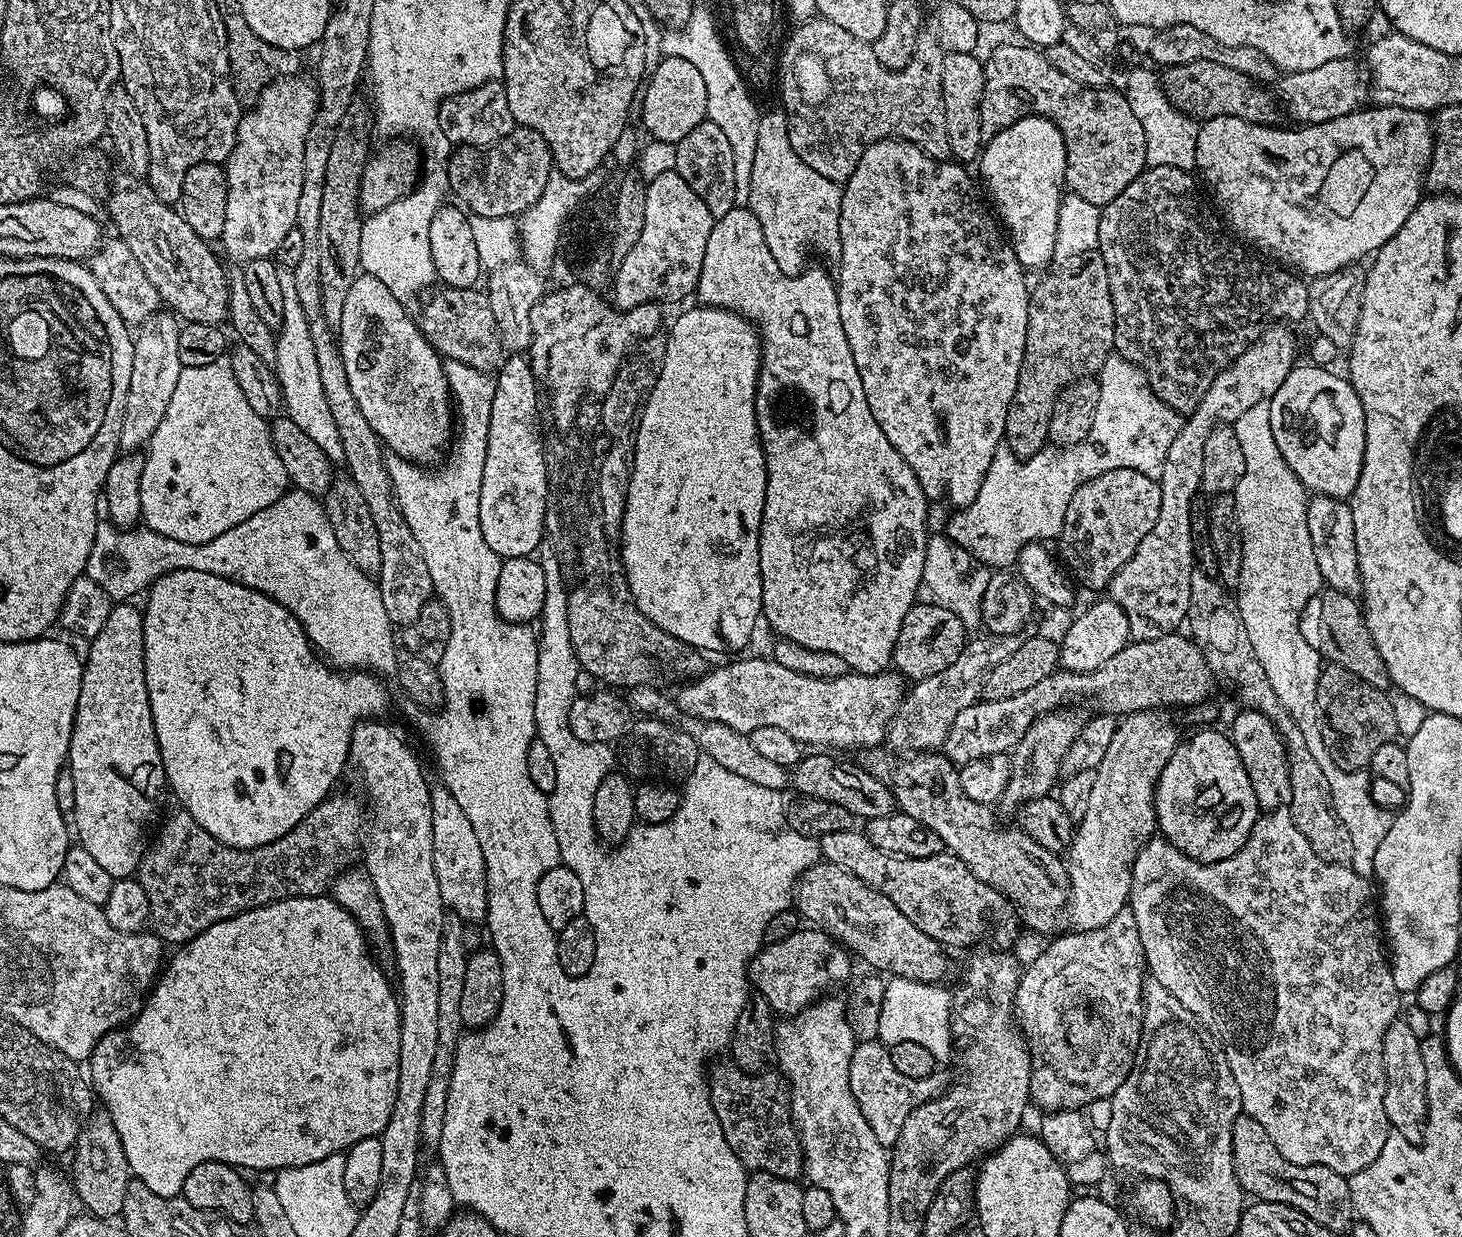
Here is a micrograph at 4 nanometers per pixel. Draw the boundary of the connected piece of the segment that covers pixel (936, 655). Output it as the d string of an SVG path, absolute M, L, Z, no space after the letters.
M917 602L912 605L906 618L902 618L902 630L898 630L898 642L892 651L892 664L901 677L917 682L950 666L965 643L966 629L958 614L942 610L942 606Z

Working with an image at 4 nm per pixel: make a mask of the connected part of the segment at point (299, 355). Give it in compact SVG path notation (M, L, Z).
M285 290L282 294L282 326L276 333L274 371L284 395L283 411L292 419L294 426L300 427L322 451L329 454L339 453L340 438L330 412L330 406L326 402L326 393L322 390L322 378L318 378L318 358L314 355L314 342L308 337L308 325L304 319L302 302L298 302L298 294L291 290Z

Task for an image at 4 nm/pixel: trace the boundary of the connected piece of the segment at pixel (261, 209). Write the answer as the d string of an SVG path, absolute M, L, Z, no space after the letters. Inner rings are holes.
M285 76L266 85L249 107L253 108L241 115L236 145L224 168L228 179L226 226L219 239L224 244L223 255L237 262L275 257L282 238L296 226L306 134L310 134L318 99L313 81L302 77Z

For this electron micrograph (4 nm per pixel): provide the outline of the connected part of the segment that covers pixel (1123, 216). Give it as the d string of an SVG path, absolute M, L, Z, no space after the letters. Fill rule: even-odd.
M1153 164L1145 167L1140 177L1134 182L1130 182L1130 186L1126 186L1126 190L1122 190L1122 194L1118 194L1118 198L1114 198L1114 202L1105 204L1100 209L1100 221L1098 222L1098 251L1106 262L1106 274L1110 278L1110 298L1116 319L1114 326L1115 351L1119 355L1125 356L1131 364L1139 366L1144 371L1144 375L1148 377L1148 386L1152 389L1152 393L1181 414L1189 414L1195 410L1196 404L1209 390L1215 376L1223 368L1227 368L1236 356L1246 351L1264 332L1266 326L1275 325L1277 322L1290 322L1286 320L1301 319L1303 321L1308 314L1308 284L1295 271L1253 254L1243 243L1233 239L1227 231L1224 233L1220 229L1219 222L1208 213L1208 208L1204 205L1199 190L1196 189L1197 177L1195 175L1192 177L1192 175L1191 171L1174 166Z

